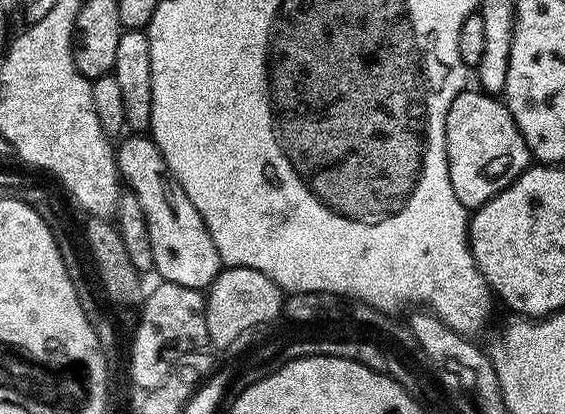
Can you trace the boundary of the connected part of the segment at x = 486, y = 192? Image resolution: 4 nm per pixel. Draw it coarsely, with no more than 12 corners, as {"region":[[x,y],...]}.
{"region":[[503,99],[446,114],[450,186],[469,210],[533,163]]}

